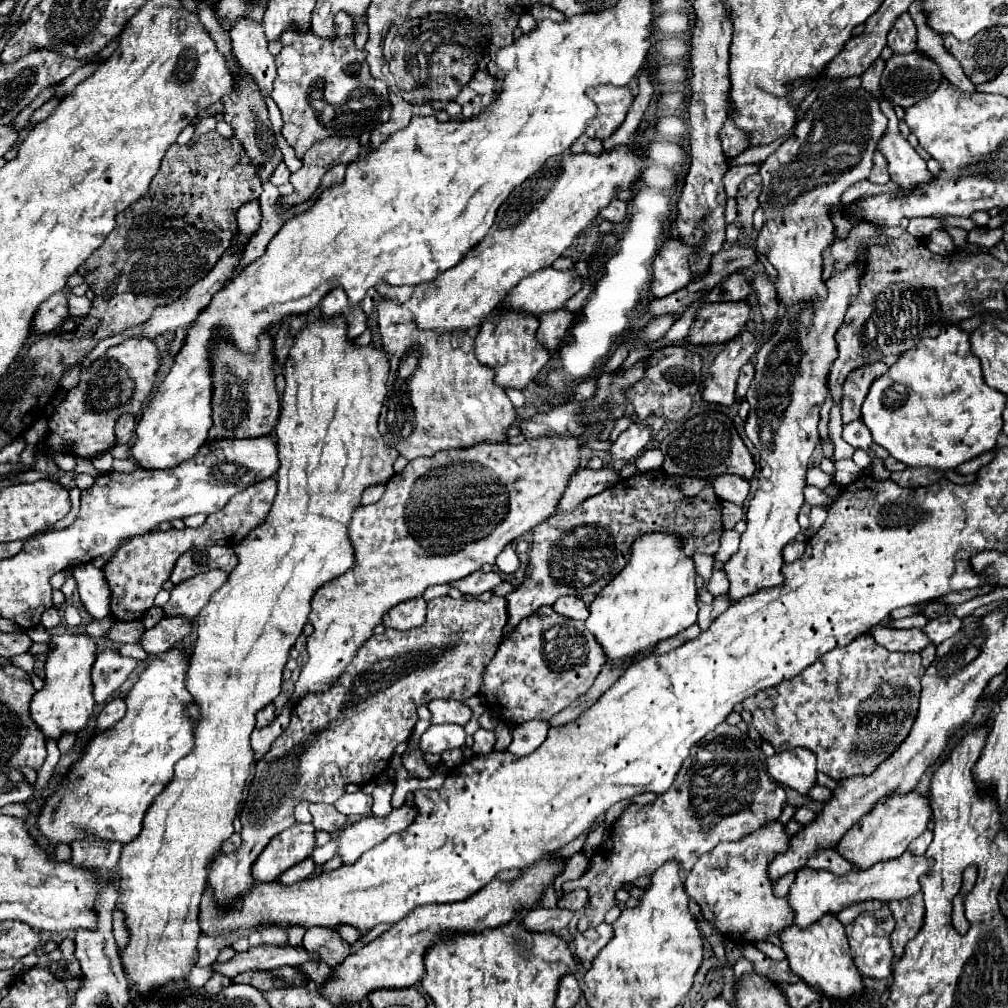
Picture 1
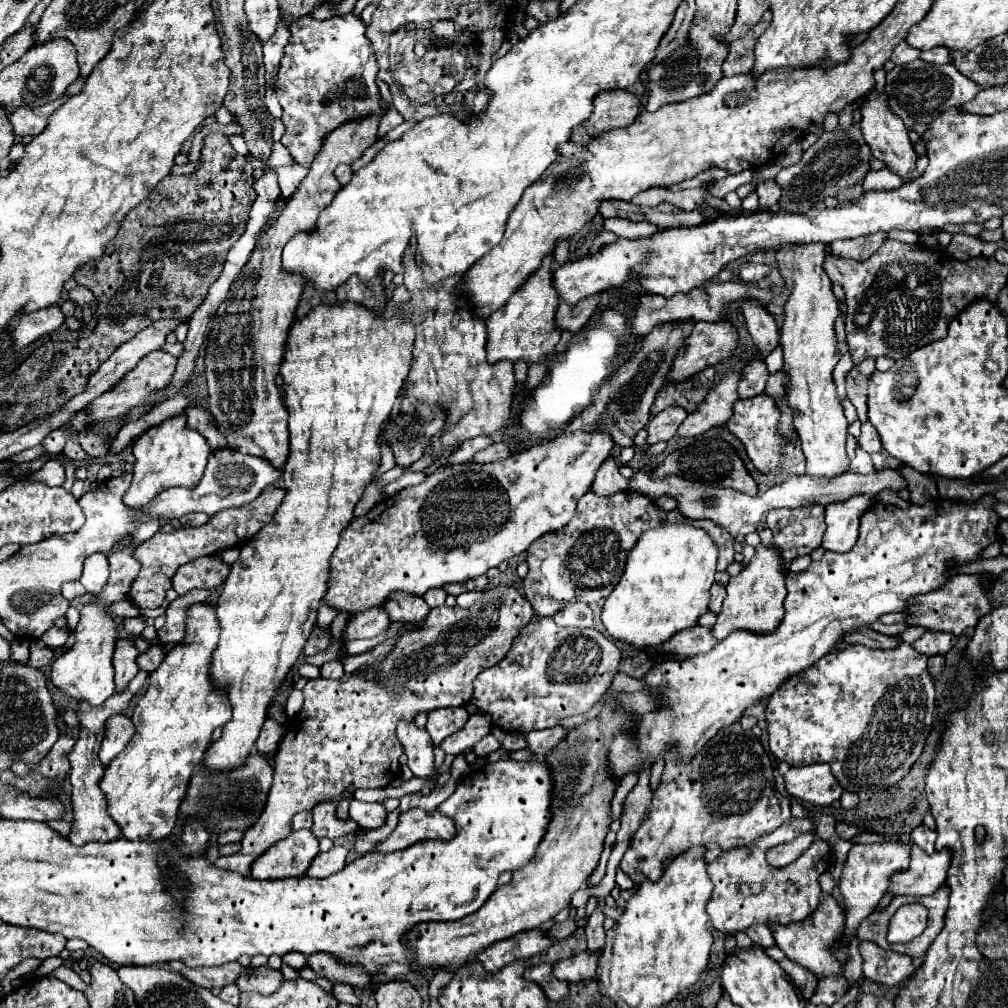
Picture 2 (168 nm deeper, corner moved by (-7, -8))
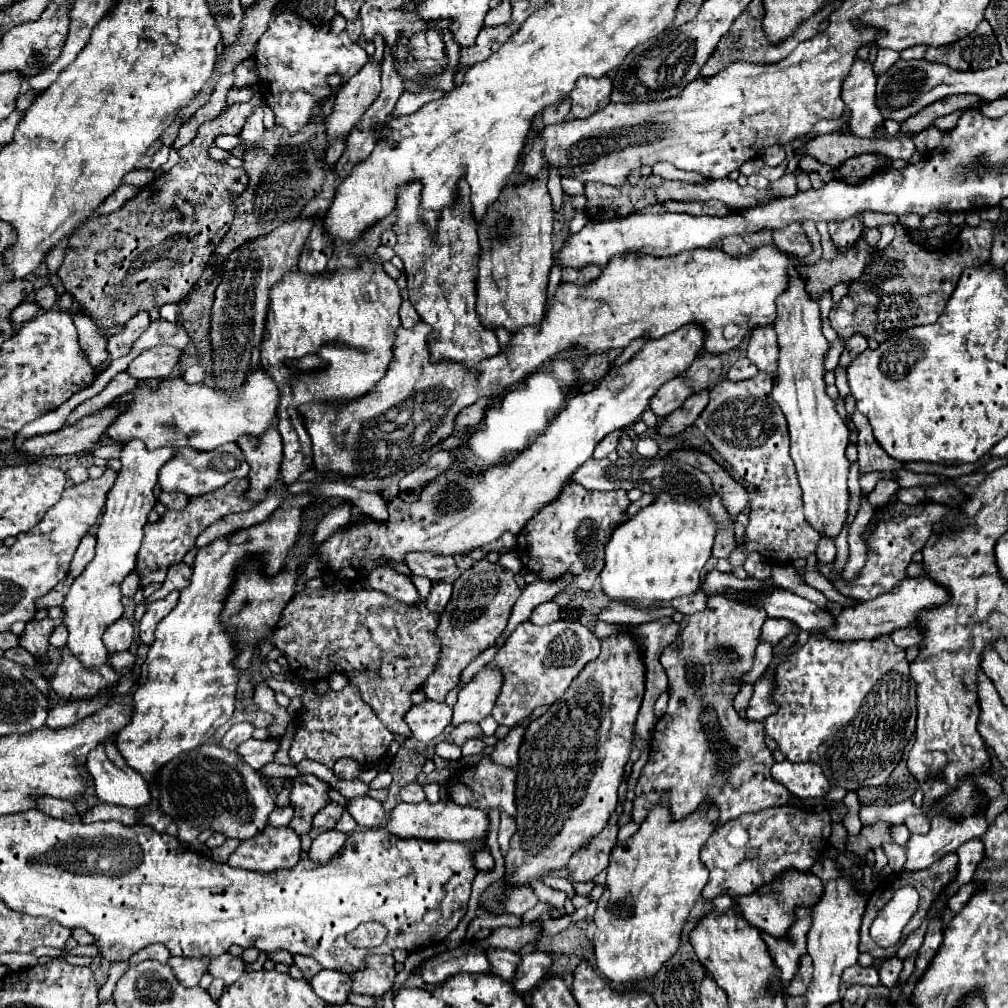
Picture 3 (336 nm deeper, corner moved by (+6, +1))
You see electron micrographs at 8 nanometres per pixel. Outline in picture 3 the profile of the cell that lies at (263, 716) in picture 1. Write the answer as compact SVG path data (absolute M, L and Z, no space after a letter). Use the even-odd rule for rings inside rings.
M249 722L233 724L233 726L227 730L227 734L223 736L221 746L229 748L229 750L235 750L241 742L245 742L245 740L249 740L249 738L251 738L253 730L255 730L255 728L253 728L253 724L249 724Z

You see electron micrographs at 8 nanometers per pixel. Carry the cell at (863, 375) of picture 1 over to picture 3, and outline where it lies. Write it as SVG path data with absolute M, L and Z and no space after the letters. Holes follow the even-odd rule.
M857 334L857 336L849 338L849 340L845 342L845 350L843 350L843 354L841 354L839 366L841 366L841 368L847 368L849 362L851 362L853 358L857 358L857 354L861 354L865 348L867 348L867 338L865 338L865 336Z

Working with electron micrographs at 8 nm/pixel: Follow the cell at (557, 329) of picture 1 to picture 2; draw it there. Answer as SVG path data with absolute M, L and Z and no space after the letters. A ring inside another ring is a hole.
M560 303L558 311L556 311L556 325L560 331L570 331L570 333L578 333L580 329L584 329L584 325L588 323L590 315L594 313L596 305L570 305L570 303Z

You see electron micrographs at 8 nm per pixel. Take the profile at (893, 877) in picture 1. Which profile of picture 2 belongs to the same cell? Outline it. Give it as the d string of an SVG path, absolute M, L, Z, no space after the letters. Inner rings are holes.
M916 847L912 851L912 867L902 875L894 875L890 891L894 895L912 895L924 897L932 895L936 887L946 881L946 873L950 867L950 851L934 851L928 855L924 849Z

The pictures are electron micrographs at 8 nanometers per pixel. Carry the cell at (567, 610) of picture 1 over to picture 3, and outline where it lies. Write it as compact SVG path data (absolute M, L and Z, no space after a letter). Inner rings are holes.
M549 600L549 602L543 602L535 608L531 620L535 624L551 624L551 622L561 618L561 612L563 612L563 608L555 600Z

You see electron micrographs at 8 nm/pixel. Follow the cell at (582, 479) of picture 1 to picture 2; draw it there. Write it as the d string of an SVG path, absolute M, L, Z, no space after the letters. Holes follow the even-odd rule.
M608 457L598 469L596 479L592 483L592 491L596 495L614 495L618 491L626 491L626 477L620 475L614 457Z

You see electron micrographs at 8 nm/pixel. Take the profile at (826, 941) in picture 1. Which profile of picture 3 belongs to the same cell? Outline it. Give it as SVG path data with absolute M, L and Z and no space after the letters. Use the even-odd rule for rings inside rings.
M785 870L777 882L763 886L761 890L753 892L751 896L741 896L735 902L741 908L743 918L751 926L755 926L761 932L767 932L775 938L787 938L789 928L793 926L793 922L797 922L797 910L813 908L821 900L821 896L823 896L823 882L815 874Z

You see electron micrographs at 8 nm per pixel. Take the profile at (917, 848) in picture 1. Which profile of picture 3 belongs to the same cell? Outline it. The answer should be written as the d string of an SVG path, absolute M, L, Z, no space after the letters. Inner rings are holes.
M909 816L905 820L905 826L911 834L927 834L929 832L929 820L923 816Z

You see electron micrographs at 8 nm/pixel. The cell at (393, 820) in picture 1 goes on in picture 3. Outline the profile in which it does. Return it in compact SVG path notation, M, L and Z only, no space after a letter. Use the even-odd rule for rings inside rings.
M427 800L419 804L405 804L399 802L387 820L385 826L391 834L399 838L425 838L425 840L455 840L467 842L473 838L483 840L487 836L489 818L481 810L473 810L471 806L459 806L453 800L439 800L437 804L429 804Z

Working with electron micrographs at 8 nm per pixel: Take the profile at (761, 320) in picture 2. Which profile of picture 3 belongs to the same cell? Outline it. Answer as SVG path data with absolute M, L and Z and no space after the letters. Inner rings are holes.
M757 326L749 334L749 346L747 346L747 358L759 368L775 376L777 366L777 336L773 326Z

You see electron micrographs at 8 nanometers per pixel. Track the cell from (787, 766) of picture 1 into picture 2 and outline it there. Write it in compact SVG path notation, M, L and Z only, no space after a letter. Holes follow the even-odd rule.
M826 763L792 767L786 775L786 791L810 805L832 805L844 793Z

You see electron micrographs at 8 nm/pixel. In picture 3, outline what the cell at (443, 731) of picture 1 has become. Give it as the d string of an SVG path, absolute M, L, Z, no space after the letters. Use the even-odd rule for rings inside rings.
M481 670L473 682L463 686L453 710L451 726L457 728L463 722L481 722L491 714L497 692L501 688L501 674L497 670Z

